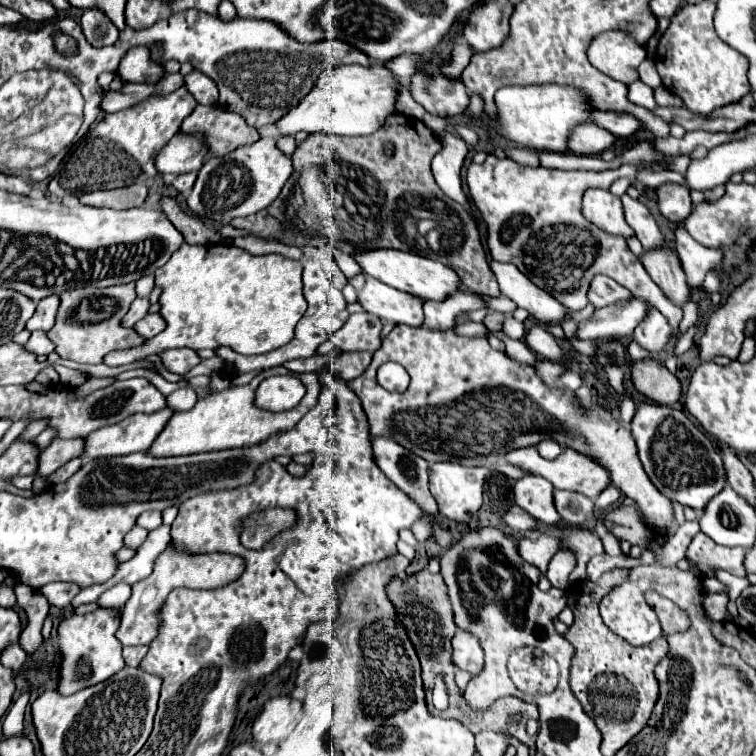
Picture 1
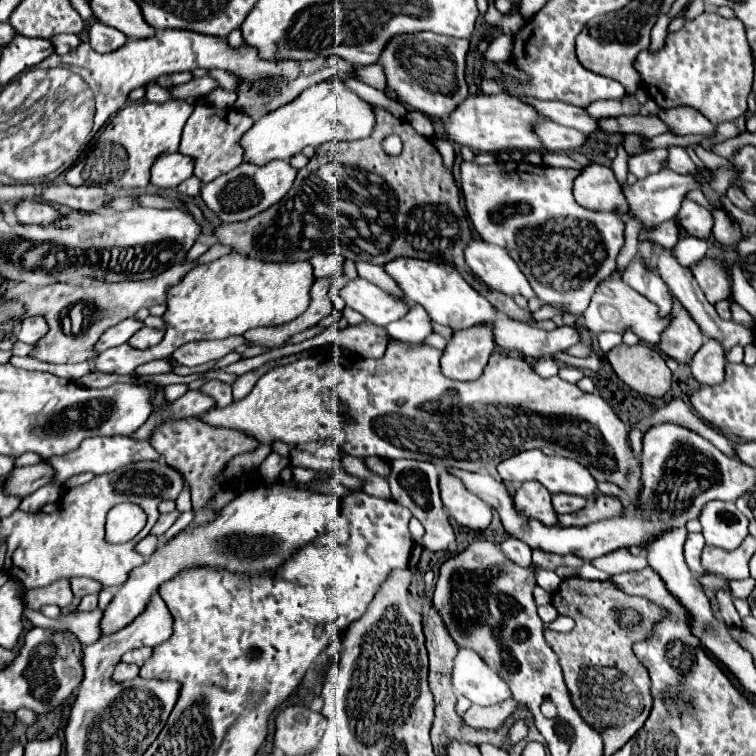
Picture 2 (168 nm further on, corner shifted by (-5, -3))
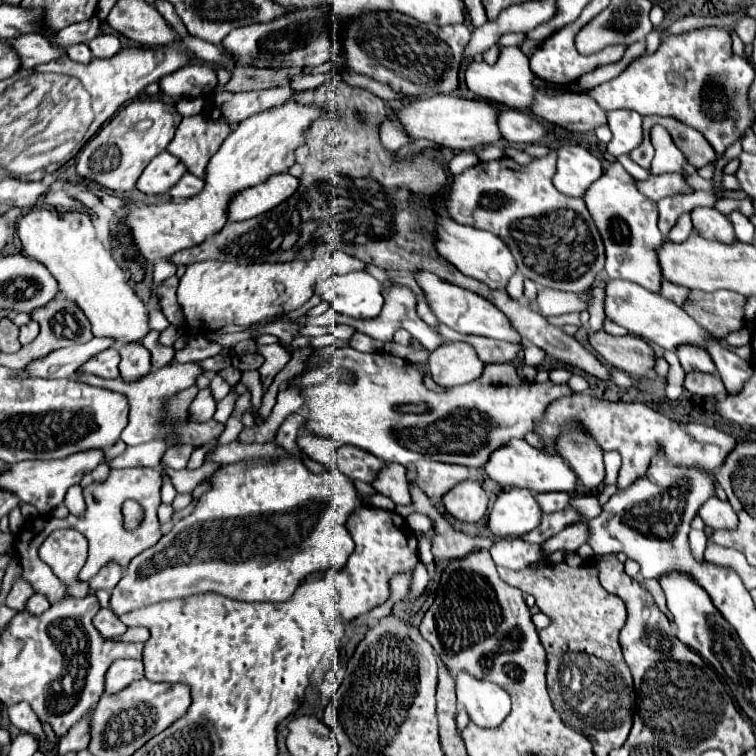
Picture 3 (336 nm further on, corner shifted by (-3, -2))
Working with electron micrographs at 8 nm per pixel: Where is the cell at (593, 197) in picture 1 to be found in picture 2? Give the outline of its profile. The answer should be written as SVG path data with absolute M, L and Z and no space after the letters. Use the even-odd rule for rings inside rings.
M603 164L583 166L573 182L575 200L589 210L613 212L623 208L623 194L611 168Z

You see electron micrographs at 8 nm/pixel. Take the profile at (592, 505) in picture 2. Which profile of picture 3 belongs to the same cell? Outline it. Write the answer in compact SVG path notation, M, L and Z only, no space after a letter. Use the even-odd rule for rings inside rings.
M569 505L565 511L543 515L541 525L537 529L529 531L527 535L523 535L523 539L529 541L529 543L545 543L549 537L557 535L557 531L563 531L565 527L569 527L573 523L579 523L579 521L581 521L579 511Z

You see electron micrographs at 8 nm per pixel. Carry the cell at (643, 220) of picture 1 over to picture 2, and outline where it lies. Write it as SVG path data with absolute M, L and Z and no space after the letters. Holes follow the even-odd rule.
M663 250L663 252L657 256L655 266L659 268L659 274L661 274L663 280L667 282L669 290L673 292L673 296L675 296L675 298L681 302L681 306L689 312L689 316L695 320L695 324L701 328L701 332L703 332L705 336L717 340L717 342L723 346L725 354L727 354L735 344L753 343L754 332L749 330L749 328L743 328L743 326L737 324L737 322L727 322L727 320L723 320L723 318L715 312L715 308L705 300L705 296L703 296L699 284L695 284L695 278L691 276L691 272L687 272L687 266L681 266L681 264L675 260L675 256L671 254L671 250Z

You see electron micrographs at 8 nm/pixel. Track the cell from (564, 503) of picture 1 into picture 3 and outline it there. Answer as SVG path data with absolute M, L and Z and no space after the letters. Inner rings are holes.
M539 493L535 495L543 513L553 513L553 511L561 511L569 505L569 493Z

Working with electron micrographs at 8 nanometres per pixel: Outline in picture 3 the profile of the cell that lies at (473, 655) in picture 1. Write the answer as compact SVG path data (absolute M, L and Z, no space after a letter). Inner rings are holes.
M459 671L457 681L457 701L467 709L473 723L481 727L497 727L511 711L509 693L497 683L473 679L473 675Z

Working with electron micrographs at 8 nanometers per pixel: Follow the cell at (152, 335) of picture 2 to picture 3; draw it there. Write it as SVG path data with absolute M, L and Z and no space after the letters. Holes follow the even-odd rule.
M127 343L119 347L121 353L121 377L125 381L135 381L151 371L151 353L143 343Z

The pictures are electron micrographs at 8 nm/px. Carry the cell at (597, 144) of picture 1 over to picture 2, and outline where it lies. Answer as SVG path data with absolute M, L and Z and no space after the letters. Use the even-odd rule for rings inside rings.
M537 120L533 126L533 132L539 136L543 150L549 152L567 152L567 150L575 150L581 144L585 144L587 136L575 128L567 128L567 126L559 126L551 120Z

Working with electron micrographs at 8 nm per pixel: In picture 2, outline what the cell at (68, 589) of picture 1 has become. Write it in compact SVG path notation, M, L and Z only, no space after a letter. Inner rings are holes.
M71 578L71 590L77 598L83 598L87 594L93 594L93 592L101 592L103 590L103 584L95 582L95 580L89 580L89 578Z

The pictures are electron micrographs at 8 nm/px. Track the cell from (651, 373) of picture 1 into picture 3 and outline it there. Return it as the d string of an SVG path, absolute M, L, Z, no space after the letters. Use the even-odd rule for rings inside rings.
M601 331L589 335L589 343L609 365L633 375L635 379L647 379L655 371L655 353L641 337L613 337Z

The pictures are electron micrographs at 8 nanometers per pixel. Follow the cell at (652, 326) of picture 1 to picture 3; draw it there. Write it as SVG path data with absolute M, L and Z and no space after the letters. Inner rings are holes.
M611 163L611 167L603 173L603 177L595 181L593 187L589 187L583 199L605 243L607 251L605 273L611 279L615 277L627 279L653 293L659 293L663 279L661 279L661 265L657 263L657 247L663 243L663 235L657 227L659 219L657 203L641 195L637 181L623 169L621 163Z

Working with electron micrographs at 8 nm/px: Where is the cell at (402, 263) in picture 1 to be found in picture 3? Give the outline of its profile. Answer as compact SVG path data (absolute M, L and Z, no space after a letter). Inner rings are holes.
M417 271L413 273L415 281L423 289L423 301L431 307L439 323L445 323L447 327L455 329L461 335L483 335L491 339L505 339L505 341L521 341L521 335L511 327L509 319L485 297L479 297L477 293L457 287L453 283L445 283L445 279L439 279L431 271Z

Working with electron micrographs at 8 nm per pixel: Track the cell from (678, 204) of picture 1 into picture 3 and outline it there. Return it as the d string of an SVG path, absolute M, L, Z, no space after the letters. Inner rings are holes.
M695 207L691 211L691 221L693 221L693 231L705 239L713 239L721 243L735 241L731 221L715 207Z

